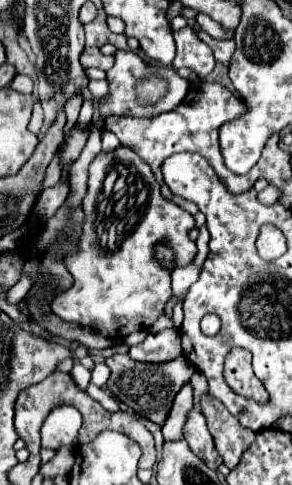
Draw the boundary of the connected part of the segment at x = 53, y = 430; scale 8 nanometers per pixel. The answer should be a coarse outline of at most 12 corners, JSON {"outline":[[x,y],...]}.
{"outline":[[58,406],[42,426],[42,448],[70,446],[82,426],[72,406]]}

